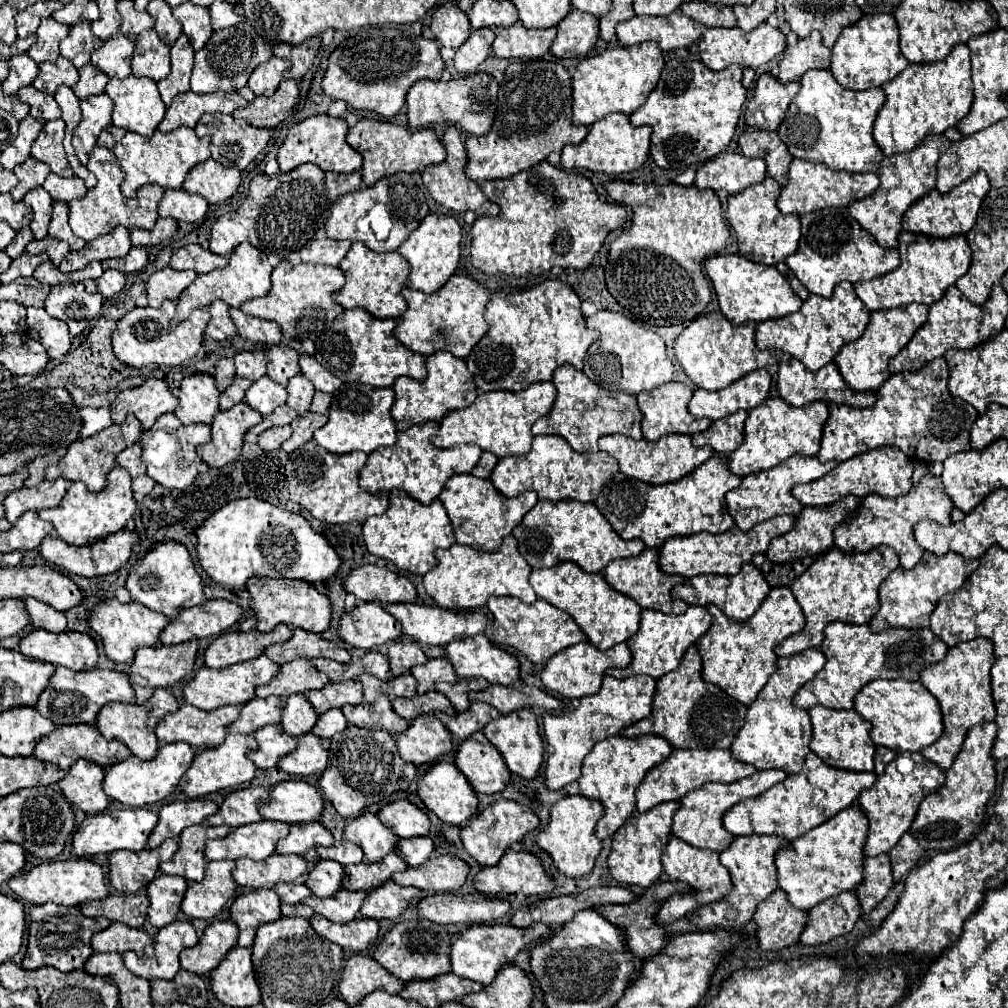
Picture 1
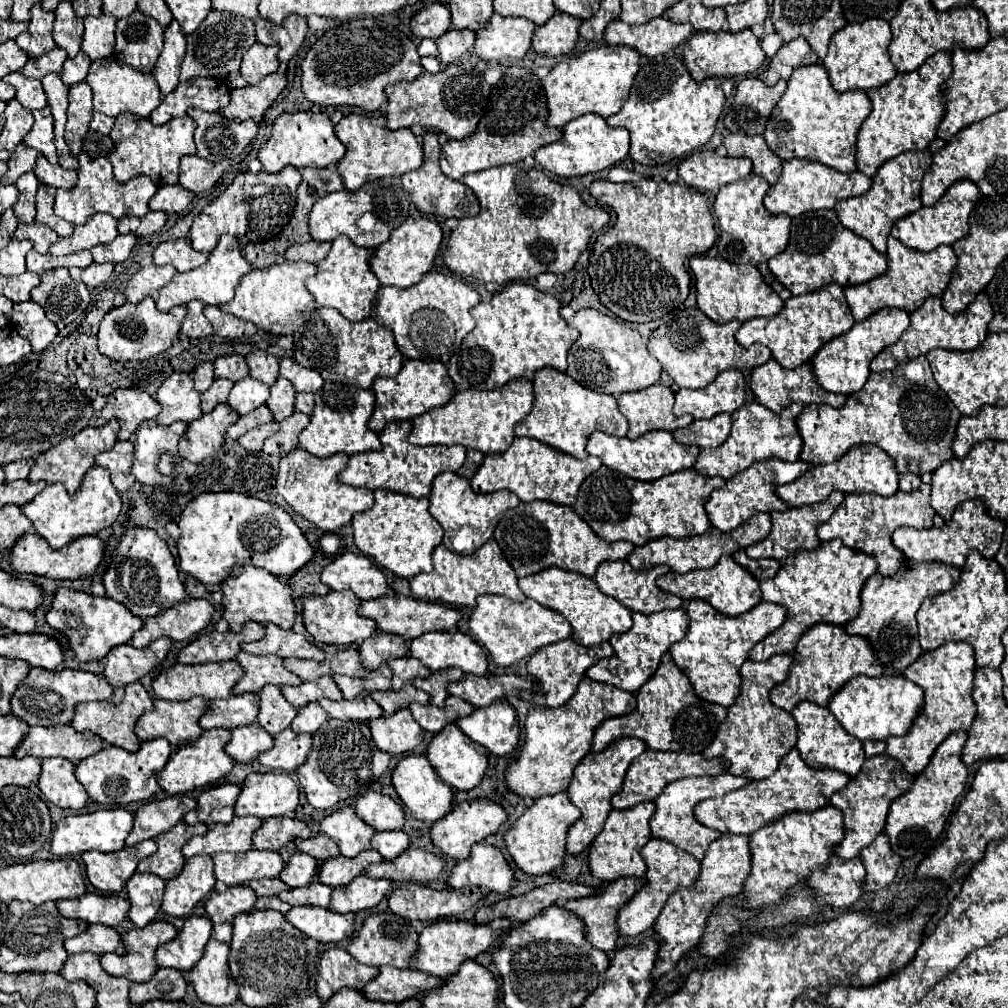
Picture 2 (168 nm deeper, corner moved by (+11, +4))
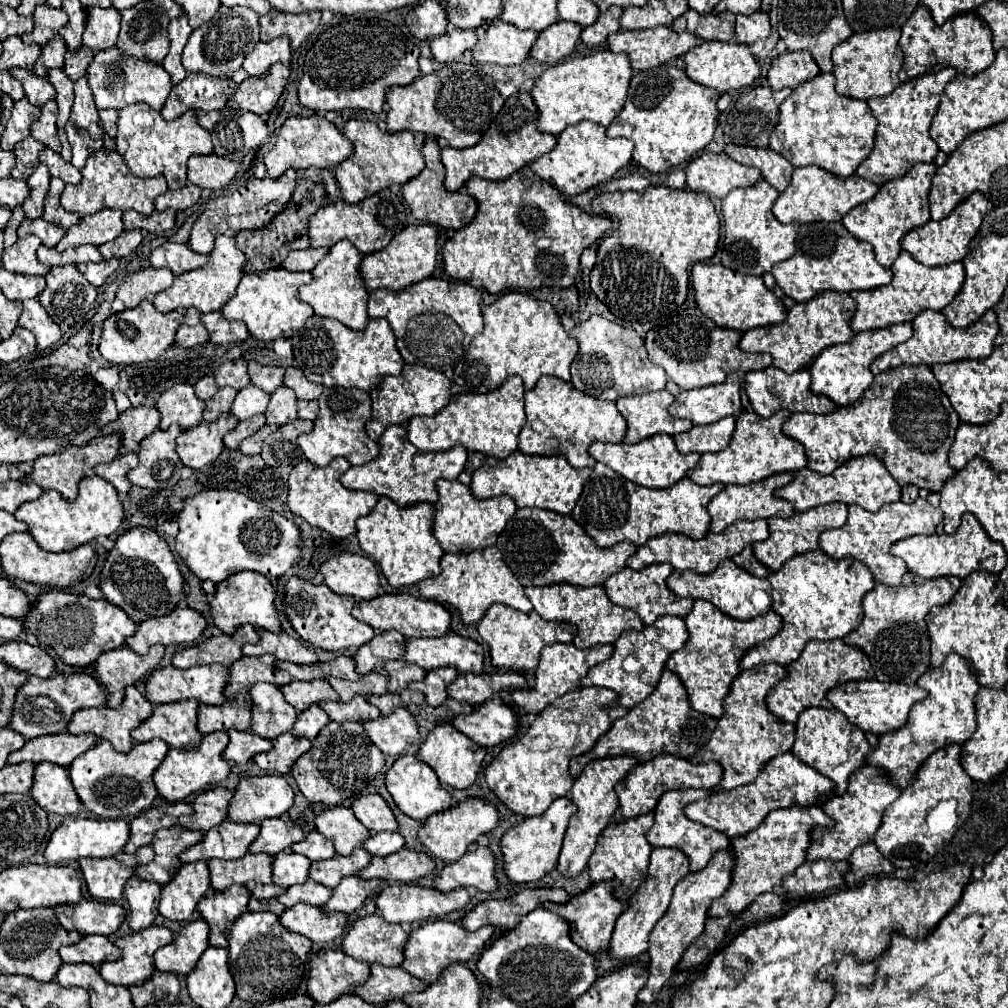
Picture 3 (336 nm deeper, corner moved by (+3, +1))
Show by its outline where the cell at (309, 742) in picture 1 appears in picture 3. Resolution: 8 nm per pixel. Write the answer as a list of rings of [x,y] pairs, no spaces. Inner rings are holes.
[[[290,732],[278,736],[274,740],[274,748],[270,752],[262,752],[256,754],[252,760],[262,768],[262,770],[270,770],[270,772],[278,772],[278,774],[288,774],[292,764],[296,762],[296,758],[300,758],[304,752],[310,750],[310,740],[306,738],[298,738]]]

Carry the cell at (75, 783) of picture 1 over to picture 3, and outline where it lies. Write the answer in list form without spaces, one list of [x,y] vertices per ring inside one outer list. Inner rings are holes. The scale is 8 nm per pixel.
[[[40,762],[36,766],[30,794],[46,812],[60,816],[76,816],[82,806],[70,782],[68,768],[54,766],[52,762]]]

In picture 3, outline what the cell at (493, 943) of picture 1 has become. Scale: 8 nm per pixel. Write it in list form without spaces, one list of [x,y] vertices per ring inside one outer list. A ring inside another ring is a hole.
[[[436,920],[436,922],[426,922],[418,928],[414,928],[408,936],[408,942],[404,946],[404,962],[402,968],[406,972],[410,972],[412,976],[420,978],[426,984],[432,984],[438,974],[452,962],[468,962],[474,954],[482,952],[482,948],[486,946],[486,942],[490,940],[490,936],[494,934],[492,926],[482,926],[476,932],[468,932],[464,930],[460,924],[452,924],[452,922],[444,922],[444,920]]]

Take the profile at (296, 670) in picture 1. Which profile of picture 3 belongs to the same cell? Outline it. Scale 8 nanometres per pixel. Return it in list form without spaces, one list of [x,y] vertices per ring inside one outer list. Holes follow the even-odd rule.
[[[270,654],[256,658],[242,656],[238,662],[230,666],[230,678],[224,688],[224,696],[234,698],[238,692],[248,692],[248,688],[256,682],[270,682],[274,686],[290,684],[290,674],[274,668],[274,662],[276,658],[272,658]]]

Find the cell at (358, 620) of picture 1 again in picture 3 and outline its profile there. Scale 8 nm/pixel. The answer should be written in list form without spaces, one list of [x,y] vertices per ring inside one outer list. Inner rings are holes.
[[[294,576],[284,584],[282,604],[286,618],[290,620],[296,634],[314,648],[332,650],[332,652],[356,650],[358,646],[374,638],[374,630],[368,624],[350,616],[350,610],[354,608],[356,600],[352,596],[338,596],[326,584],[310,584],[308,580]]]

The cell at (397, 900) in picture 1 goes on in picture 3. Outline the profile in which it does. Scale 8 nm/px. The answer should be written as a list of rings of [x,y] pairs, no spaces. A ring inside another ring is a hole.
[[[346,876],[332,890],[332,896],[326,902],[326,906],[322,906],[322,910],[330,910],[330,912],[338,910],[338,912],[344,912],[344,914],[352,914],[354,910],[358,910],[364,904],[366,896],[368,896],[368,892],[362,886],[362,878]]]

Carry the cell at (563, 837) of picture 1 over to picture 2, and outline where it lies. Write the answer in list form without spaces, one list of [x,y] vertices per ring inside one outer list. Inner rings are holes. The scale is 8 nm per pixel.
[[[554,793],[542,799],[536,799],[526,813],[514,823],[514,827],[506,833],[506,847],[516,861],[516,865],[530,875],[546,875],[558,869],[566,857],[566,835],[568,827],[580,819],[580,811],[566,793]]]

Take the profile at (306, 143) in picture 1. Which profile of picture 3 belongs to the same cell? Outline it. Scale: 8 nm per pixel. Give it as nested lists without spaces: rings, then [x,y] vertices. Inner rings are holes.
[[[314,114],[310,118],[290,116],[282,124],[276,146],[270,152],[266,152],[264,164],[266,164],[266,172],[270,178],[280,178],[288,168],[294,168],[294,170],[310,168],[310,166],[334,168],[344,158],[350,156],[350,150],[352,150],[352,146],[348,142],[348,138],[332,122],[328,122],[324,116],[318,116],[318,114]]]

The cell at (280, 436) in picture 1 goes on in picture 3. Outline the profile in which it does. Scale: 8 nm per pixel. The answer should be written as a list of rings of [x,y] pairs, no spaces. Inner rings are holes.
[[[256,432],[256,434],[252,434],[250,438],[246,438],[246,440],[240,442],[240,452],[246,454],[246,456],[260,454],[260,450],[262,450],[262,442],[264,442],[262,432]]]

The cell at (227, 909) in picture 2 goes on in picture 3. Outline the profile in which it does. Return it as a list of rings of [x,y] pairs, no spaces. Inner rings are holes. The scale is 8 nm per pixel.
[[[230,886],[224,892],[210,892],[204,896],[198,904],[198,910],[202,918],[210,926],[208,942],[218,948],[226,948],[228,932],[234,924],[234,920],[248,910],[250,892],[246,886]]]

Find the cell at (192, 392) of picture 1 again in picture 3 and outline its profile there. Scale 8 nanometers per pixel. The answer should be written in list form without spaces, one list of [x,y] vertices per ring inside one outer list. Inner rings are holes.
[[[176,384],[156,400],[156,408],[160,410],[158,428],[166,430],[170,424],[178,424],[188,430],[202,422],[204,402],[194,396],[190,384]]]

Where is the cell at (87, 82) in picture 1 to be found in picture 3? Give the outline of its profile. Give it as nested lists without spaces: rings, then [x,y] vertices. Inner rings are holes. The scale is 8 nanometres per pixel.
[[[82,46],[78,52],[68,50],[66,58],[64,58],[64,72],[68,74],[68,78],[72,82],[76,82],[78,78],[82,78],[86,74],[92,58],[94,58],[94,52],[88,46]]]

